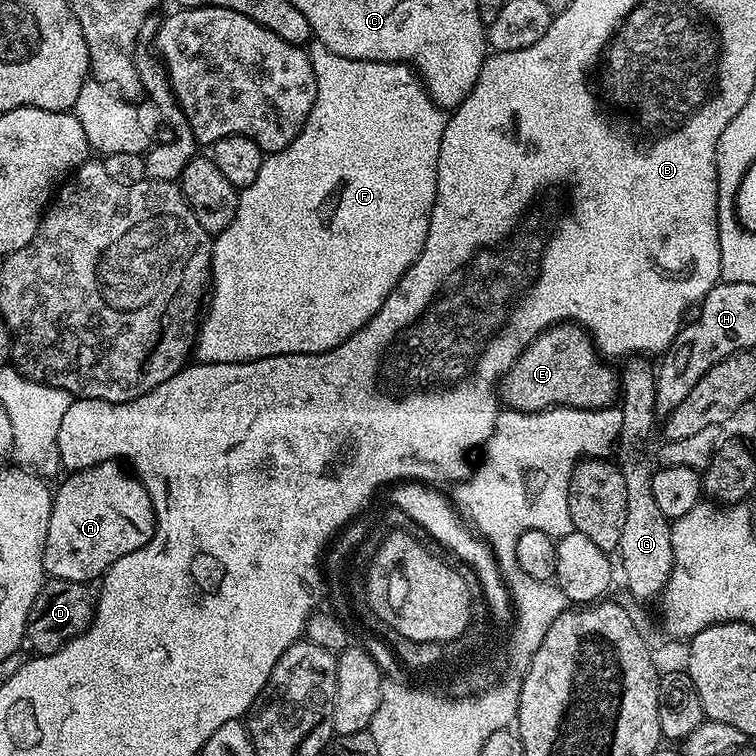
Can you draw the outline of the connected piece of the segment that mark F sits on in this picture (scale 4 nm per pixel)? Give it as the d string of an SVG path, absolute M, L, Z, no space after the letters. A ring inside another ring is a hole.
M316 42L307 49L316 75L316 101L304 123L304 129L282 150L265 155L262 170L250 186L239 189L240 201L234 222L226 230L215 233L212 241L212 274L210 299L198 324L194 356L199 363L246 362L267 356L293 356L311 352L330 352L346 338L350 338L372 315L384 305L384 300L396 288L406 270L422 254L428 237L430 214L436 201L438 182L438 150L446 123L445 109L439 108L424 81L407 64L387 64L381 60L351 60L334 54L322 43Z

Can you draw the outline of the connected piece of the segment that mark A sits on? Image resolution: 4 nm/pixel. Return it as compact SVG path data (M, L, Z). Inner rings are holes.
M112 458L92 462L89 468L73 471L69 475L73 476L55 489L44 547L44 571L51 579L79 584L99 581L118 558L146 546L155 534L150 494L131 471L123 472L116 464Z

